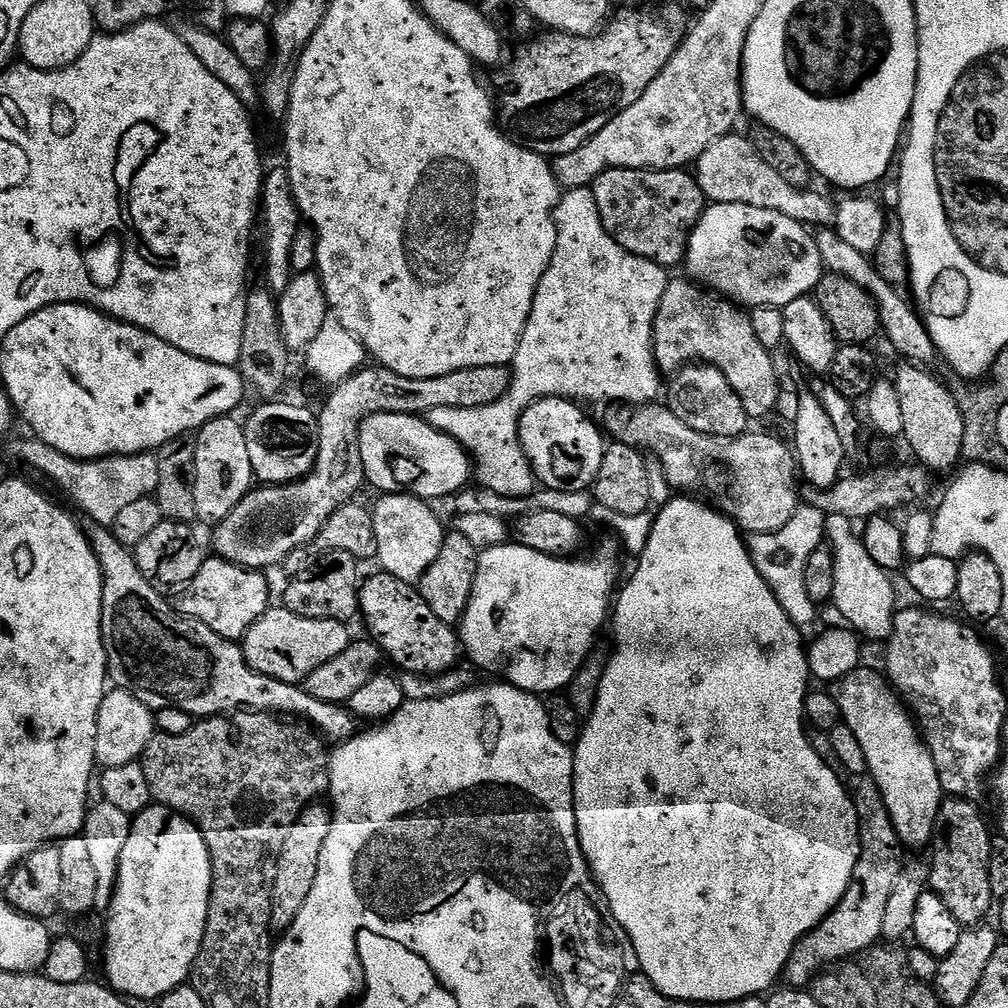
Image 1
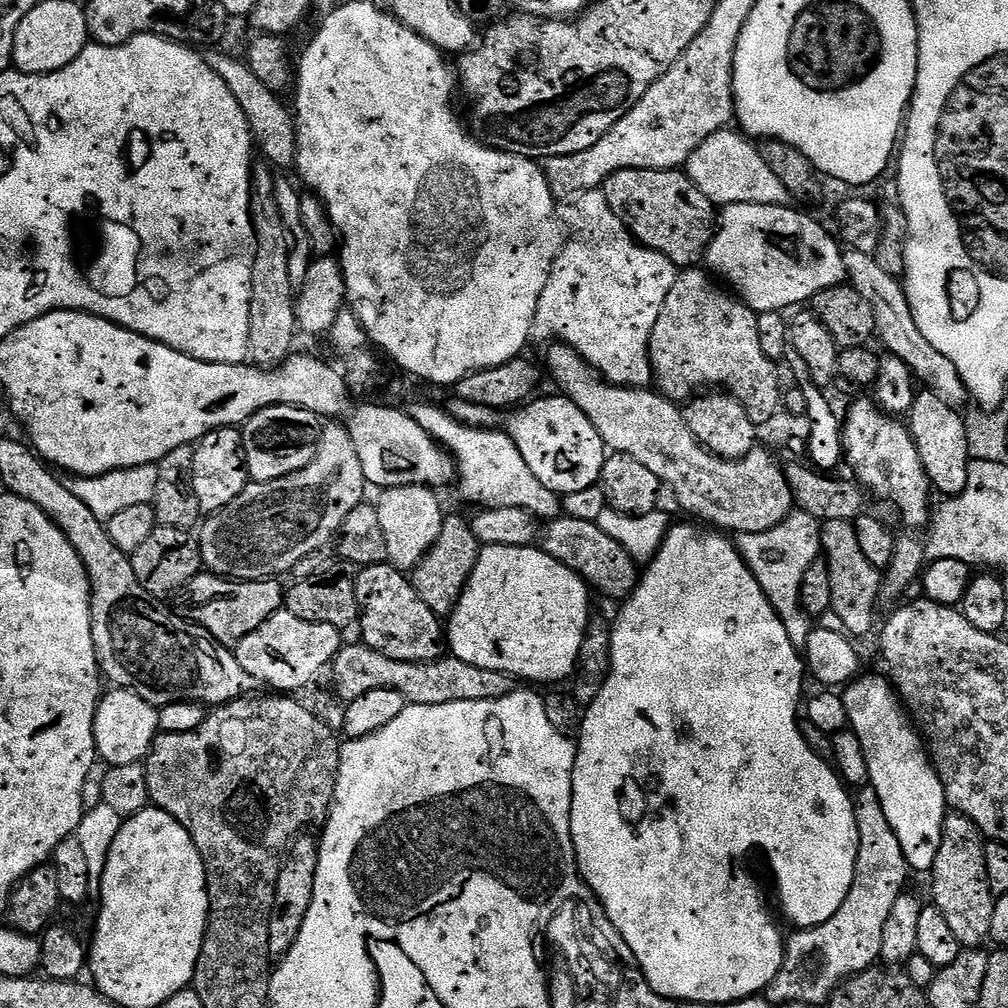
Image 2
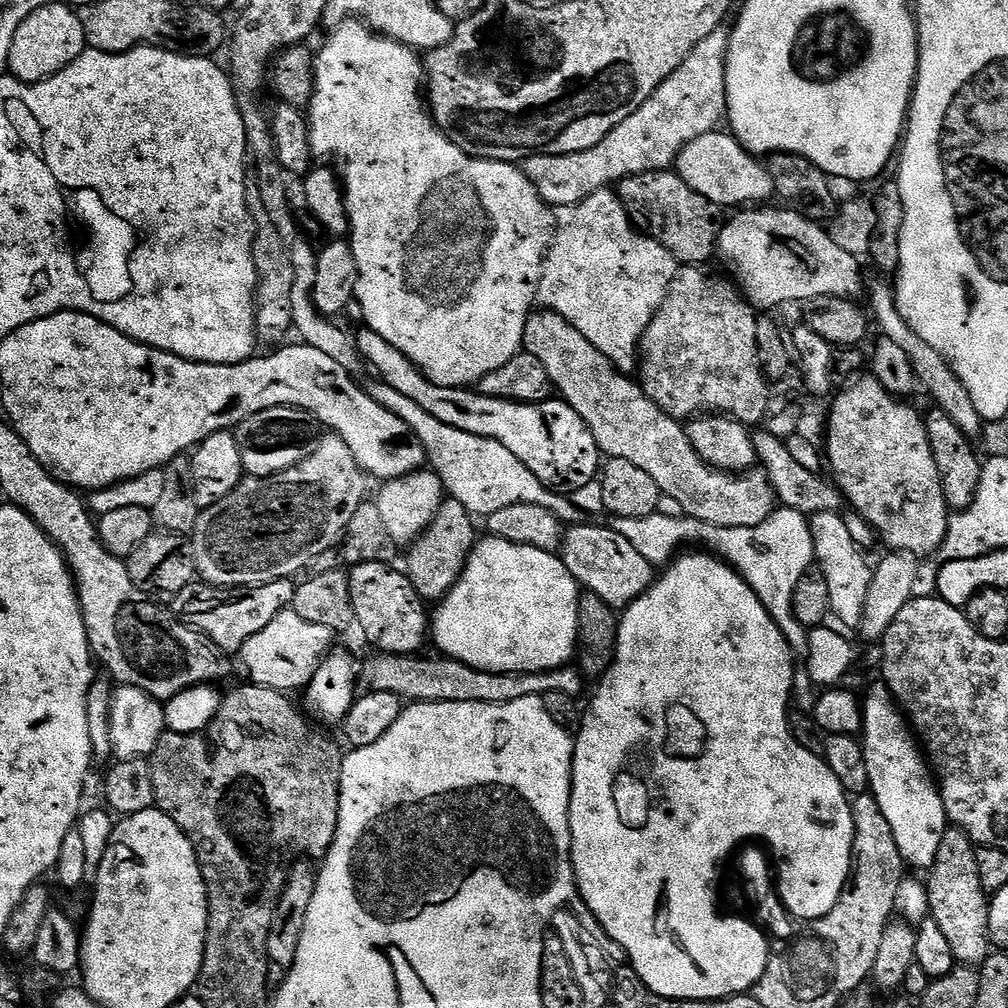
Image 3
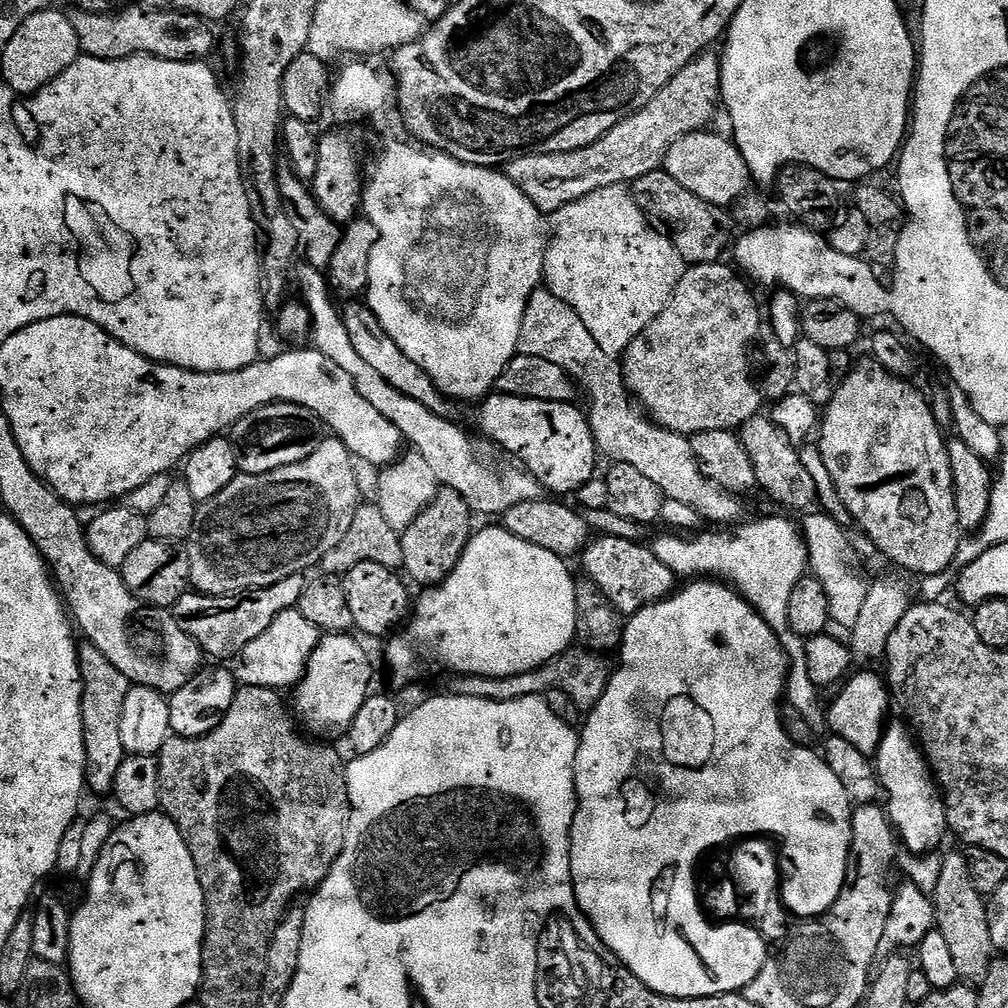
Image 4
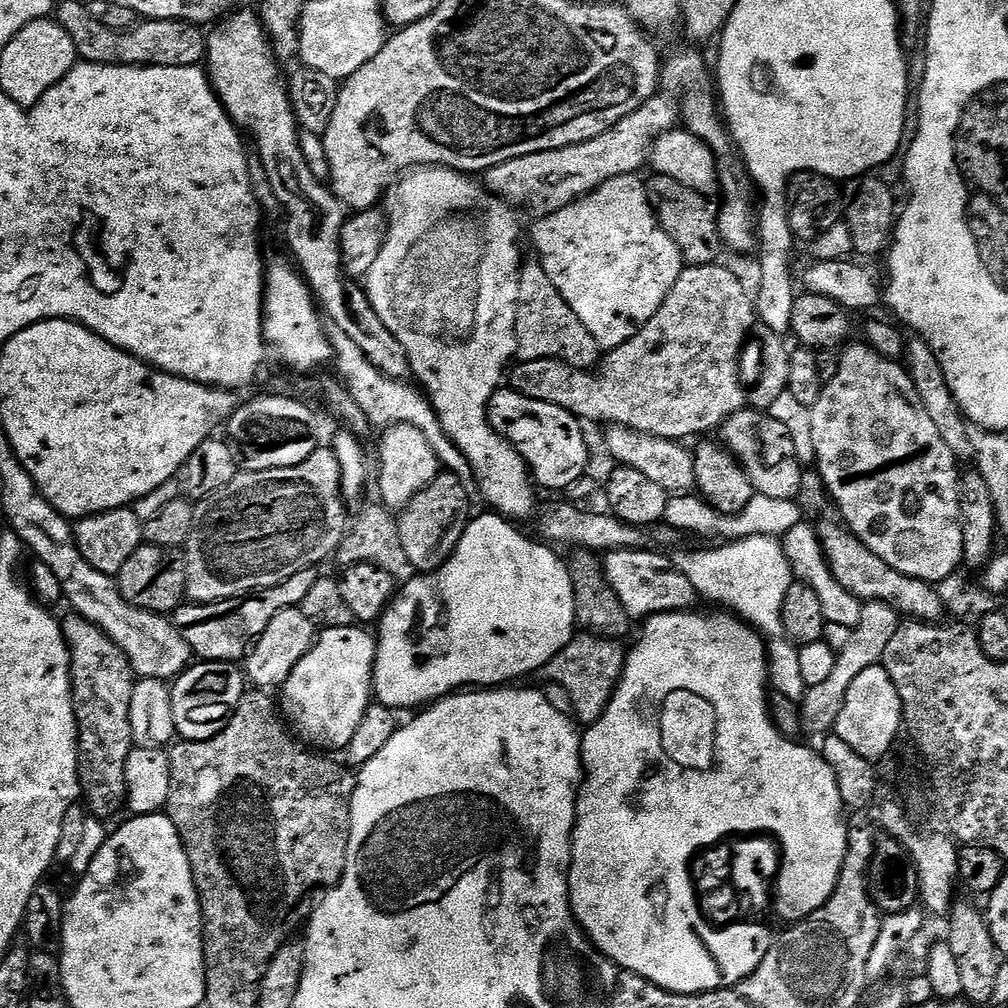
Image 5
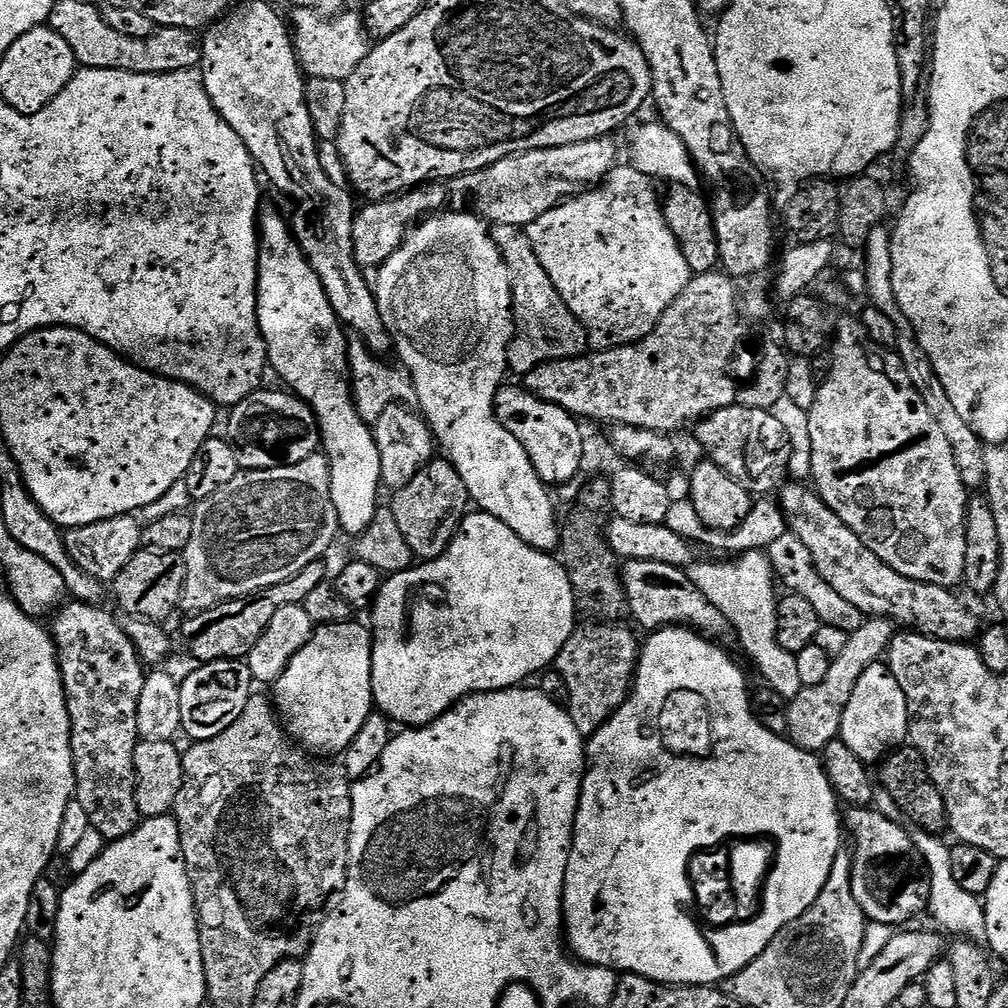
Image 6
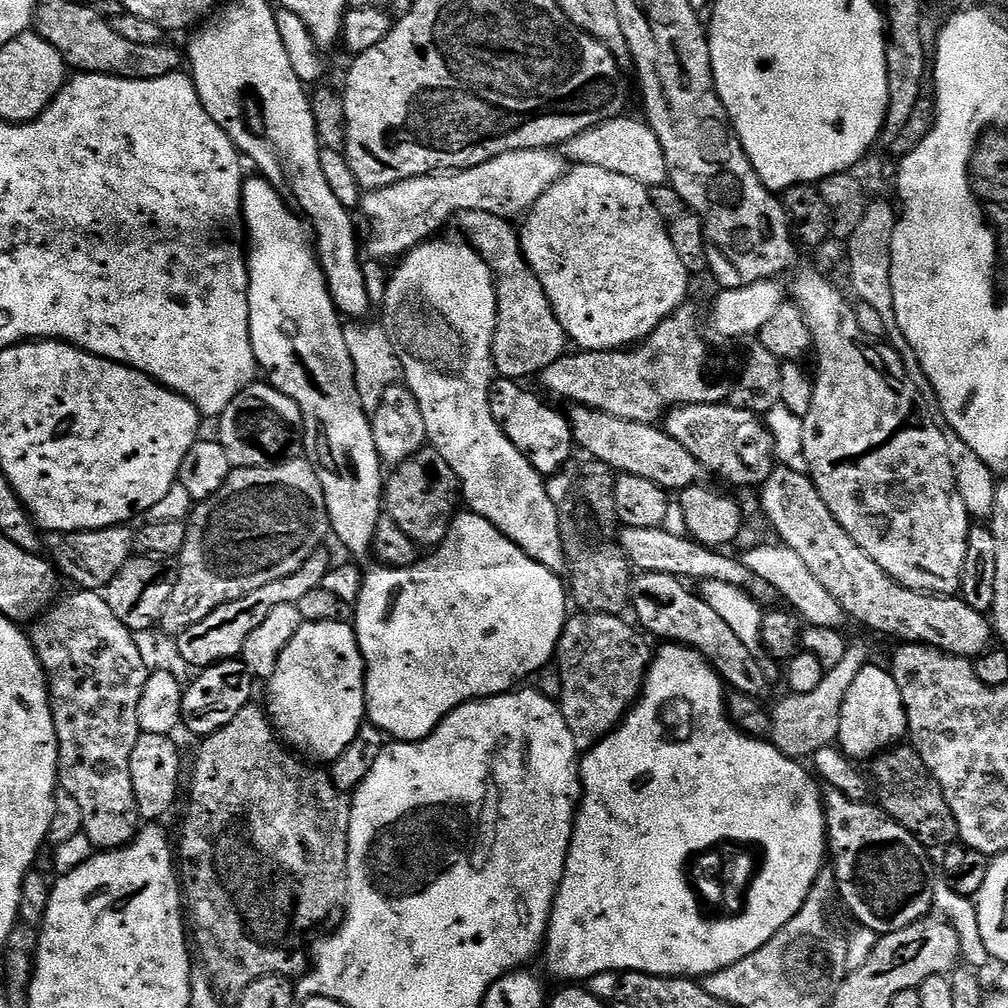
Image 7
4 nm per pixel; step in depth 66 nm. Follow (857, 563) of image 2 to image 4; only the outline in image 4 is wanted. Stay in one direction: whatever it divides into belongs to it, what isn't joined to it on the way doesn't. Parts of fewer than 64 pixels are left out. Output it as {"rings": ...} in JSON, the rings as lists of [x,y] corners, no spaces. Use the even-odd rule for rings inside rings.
{"rings":[[[810,512],[805,516],[807,517],[803,522],[800,522],[800,529],[808,551],[809,571],[826,588],[827,601],[830,602],[831,620],[852,629],[855,622],[858,622],[867,585],[865,580],[863,581],[852,568],[847,556],[850,552],[846,538],[847,531],[826,513]]]}

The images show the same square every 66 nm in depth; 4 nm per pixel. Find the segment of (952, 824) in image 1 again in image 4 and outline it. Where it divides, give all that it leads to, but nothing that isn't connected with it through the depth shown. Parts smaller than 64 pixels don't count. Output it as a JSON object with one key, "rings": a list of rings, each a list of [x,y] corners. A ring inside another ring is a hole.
{"rings":[[[963,851],[944,856],[940,866],[936,889],[930,895],[935,912],[935,927],[942,934],[942,938],[946,938],[959,979],[964,982],[982,982],[994,959],[988,921],[989,905],[985,897],[980,896],[978,890],[974,890],[974,882],[970,882],[970,872]]]}

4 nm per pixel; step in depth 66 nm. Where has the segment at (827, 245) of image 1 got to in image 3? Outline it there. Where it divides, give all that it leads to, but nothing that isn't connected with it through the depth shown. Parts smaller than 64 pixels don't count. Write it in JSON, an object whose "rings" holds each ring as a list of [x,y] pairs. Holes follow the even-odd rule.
{"rings":[[[870,280],[866,286],[867,295],[870,294],[870,306],[868,305],[873,321],[880,326],[880,334],[887,340],[897,343],[906,356],[910,358],[917,383],[919,387],[929,392],[939,411],[947,414],[951,421],[964,433],[968,439],[977,439],[983,433],[984,422],[974,409],[974,404],[970,400],[970,394],[962,386],[961,380],[954,374],[952,368],[945,359],[932,346],[927,345],[914,330],[910,329],[908,323],[902,318],[901,312],[897,308],[896,296],[893,287],[880,280]]]}

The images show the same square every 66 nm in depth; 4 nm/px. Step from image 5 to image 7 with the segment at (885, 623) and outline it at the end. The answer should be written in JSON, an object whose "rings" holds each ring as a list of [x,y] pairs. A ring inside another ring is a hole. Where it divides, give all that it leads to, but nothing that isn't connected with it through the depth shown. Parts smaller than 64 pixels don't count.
{"rings":[[[849,643],[844,657],[833,668],[825,671],[822,682],[818,682],[814,690],[788,694],[776,709],[771,709],[773,732],[770,743],[782,754],[799,761],[815,756],[818,750],[835,745],[840,735],[840,715],[846,690],[850,690],[854,678],[858,678],[869,660],[870,656],[862,645]]]}

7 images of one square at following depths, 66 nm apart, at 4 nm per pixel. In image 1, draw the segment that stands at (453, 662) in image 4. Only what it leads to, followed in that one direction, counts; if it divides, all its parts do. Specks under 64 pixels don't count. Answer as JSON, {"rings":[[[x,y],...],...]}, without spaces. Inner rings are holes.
{"rings":[[[509,542],[480,552],[474,590],[458,625],[458,635],[467,659],[469,656],[482,671],[489,672],[492,678],[513,684],[524,692],[531,692],[541,698],[563,693],[593,651],[592,643],[600,627],[603,624],[605,627],[614,604],[614,593],[618,588],[617,545],[612,544],[602,545],[593,554],[592,560],[538,554],[538,550],[530,550],[519,542]]]}

